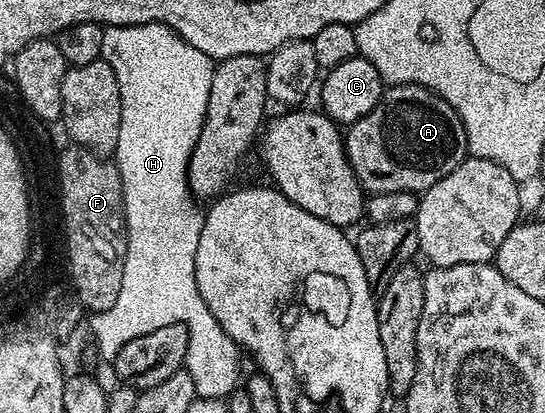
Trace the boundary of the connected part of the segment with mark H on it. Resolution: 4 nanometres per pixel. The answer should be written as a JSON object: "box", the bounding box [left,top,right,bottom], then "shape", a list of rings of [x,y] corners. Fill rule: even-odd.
{"box":[101,24,214,234],"shape":[[[132,24],[106,27],[101,59],[105,60],[119,82],[121,121],[115,163],[123,186],[125,206],[137,206],[141,214],[125,214],[125,218],[143,218],[145,234],[157,230],[203,230],[205,212],[189,190],[189,159],[195,150],[199,130],[207,114],[207,98],[211,94],[214,61],[203,50],[195,50],[166,24]]]}

